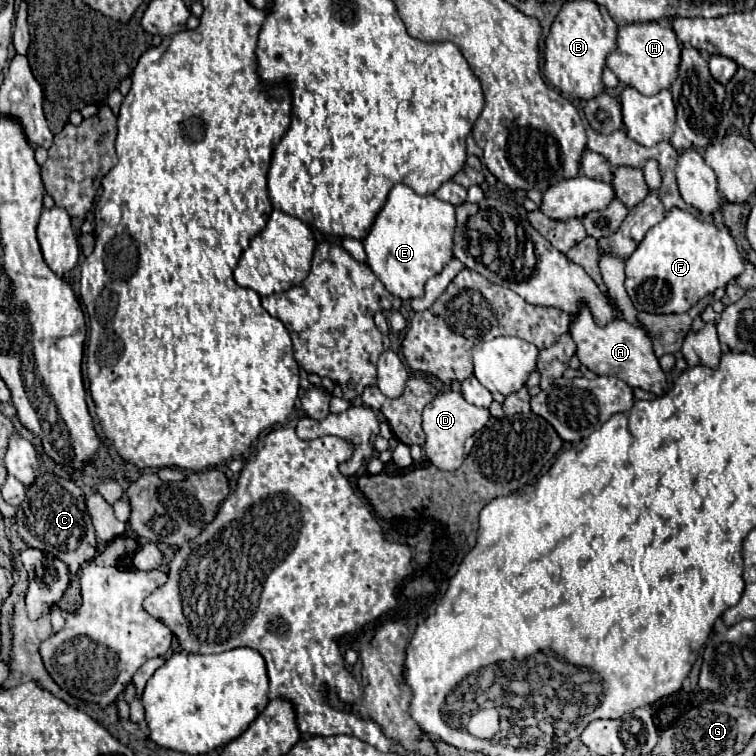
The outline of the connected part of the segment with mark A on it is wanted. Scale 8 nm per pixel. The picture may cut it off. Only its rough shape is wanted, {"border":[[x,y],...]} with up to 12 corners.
{"border":[[583,309],[571,337],[579,361],[655,395],[669,391],[649,335],[607,327]]}

